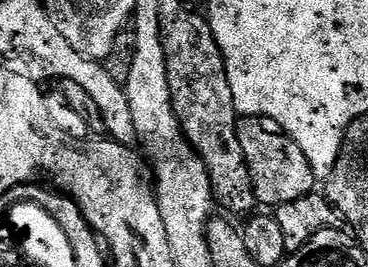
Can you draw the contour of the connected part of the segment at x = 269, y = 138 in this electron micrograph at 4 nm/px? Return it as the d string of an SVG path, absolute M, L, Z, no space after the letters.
M269 117L239 118L236 126L238 143L242 143L242 155L248 164L248 174L256 192L257 202L264 207L294 203L317 188L318 179L298 143L274 119Z

